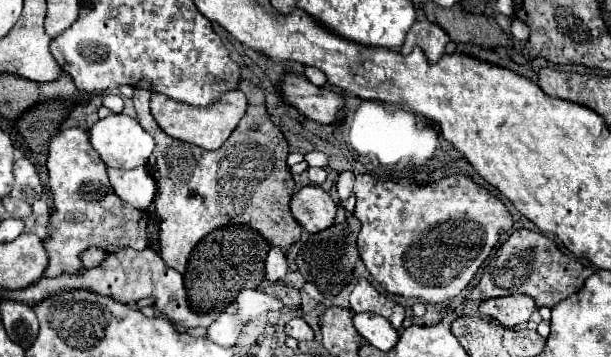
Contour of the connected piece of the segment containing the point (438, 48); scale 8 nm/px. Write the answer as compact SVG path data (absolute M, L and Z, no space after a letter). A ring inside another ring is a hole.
M421 20L415 22L401 46L403 54L409 54L415 46L419 46L425 56L429 58L429 62L437 62L443 54L445 54L445 44L449 42L449 36L443 28L439 28L437 24L429 22L429 20Z

